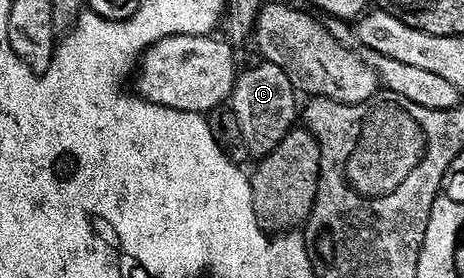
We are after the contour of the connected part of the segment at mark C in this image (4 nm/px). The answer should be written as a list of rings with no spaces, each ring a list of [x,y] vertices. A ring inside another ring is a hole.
[[[270,63],[244,68],[236,82],[235,92],[231,94],[229,109],[235,112],[239,121],[247,121],[247,141],[255,148],[256,158],[270,156],[275,148],[296,128],[301,117],[297,86],[290,75],[280,66]]]

